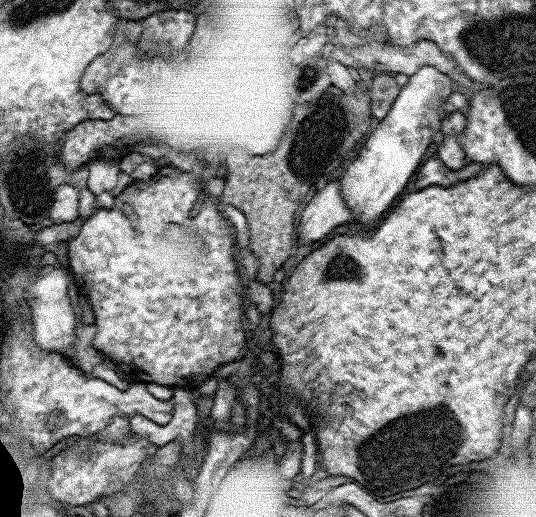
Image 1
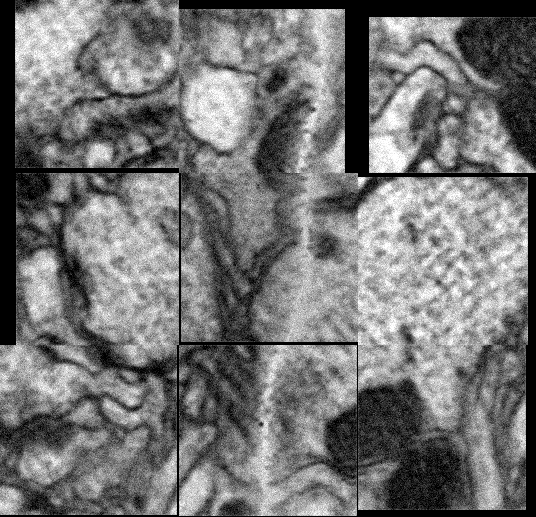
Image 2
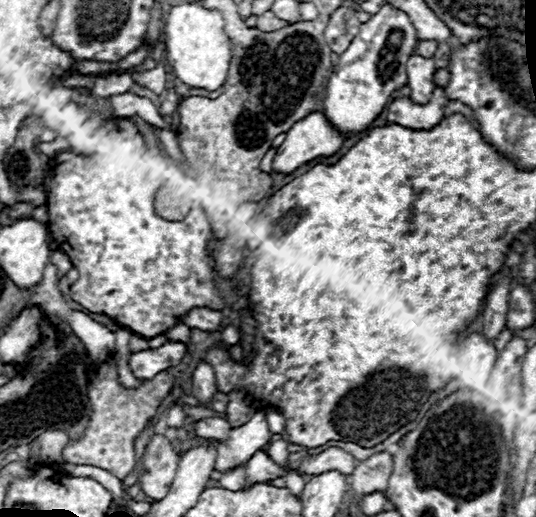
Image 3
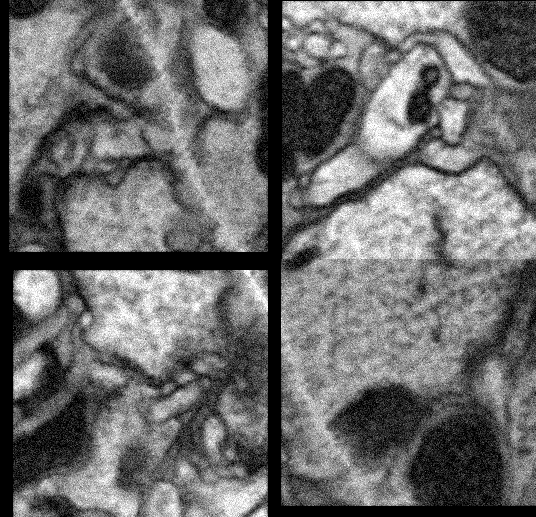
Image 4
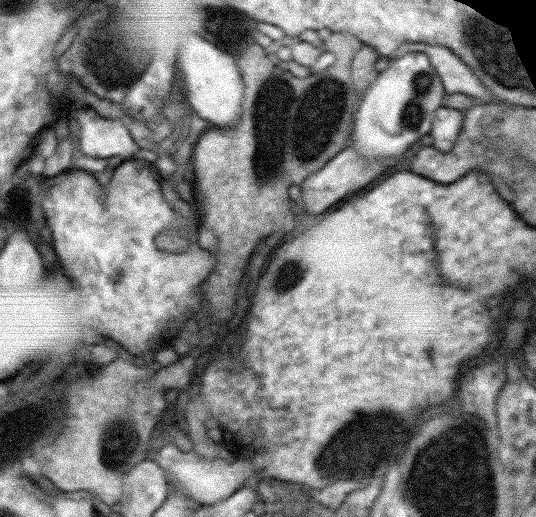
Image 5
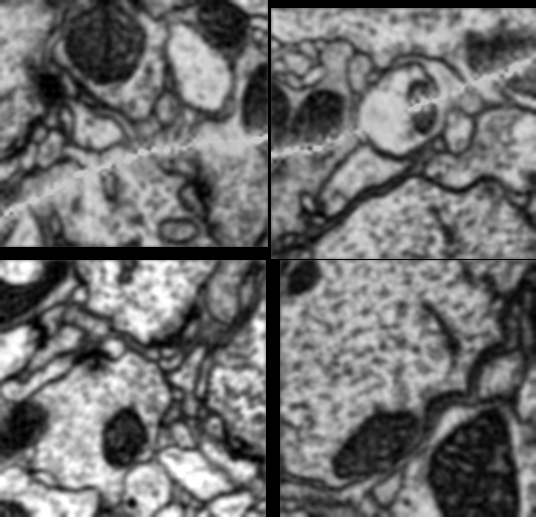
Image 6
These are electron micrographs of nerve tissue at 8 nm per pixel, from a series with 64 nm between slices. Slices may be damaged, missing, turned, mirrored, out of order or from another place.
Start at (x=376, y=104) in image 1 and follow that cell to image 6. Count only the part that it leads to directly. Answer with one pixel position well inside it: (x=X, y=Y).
(x=361, y=67)

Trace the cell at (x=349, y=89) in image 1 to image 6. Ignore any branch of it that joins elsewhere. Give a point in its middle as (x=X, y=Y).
(x=298, y=64)

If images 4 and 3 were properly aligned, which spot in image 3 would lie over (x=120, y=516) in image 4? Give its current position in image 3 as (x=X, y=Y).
(x=116, y=471)

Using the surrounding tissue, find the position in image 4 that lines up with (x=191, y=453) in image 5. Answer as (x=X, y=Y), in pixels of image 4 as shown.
(x=207, y=473)

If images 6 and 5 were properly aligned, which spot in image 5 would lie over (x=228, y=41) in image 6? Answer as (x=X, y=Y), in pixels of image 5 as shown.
(x=237, y=50)

